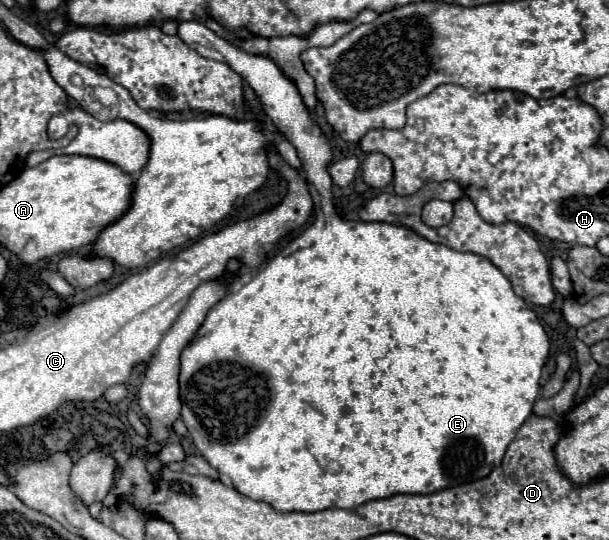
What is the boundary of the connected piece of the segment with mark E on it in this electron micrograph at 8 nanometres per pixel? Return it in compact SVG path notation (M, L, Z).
M199 20L179 22L177 36L201 56L227 62L255 90L273 126L281 130L281 134L297 148L303 162L303 176L309 182L309 192L315 200L317 214L315 222L295 240L291 240L255 278L251 278L246 284L236 282L230 286L226 296L209 310L203 324L195 332L195 338L181 352L181 418L199 454L219 474L227 476L237 492L253 500L267 502L277 512L319 512L327 508L353 510L369 500L389 498L395 494L433 494L489 476L489 472L501 464L509 442L515 438L521 424L531 416L533 404L539 398L539 376L549 356L549 338L535 312L513 292L503 272L485 256L457 252L445 244L433 244L405 226L385 222L327 222L325 202L317 200L331 198L333 182L327 172L327 164L331 162L331 146L321 128L307 114L297 86L289 78L285 78L269 58L247 54L231 46Z

